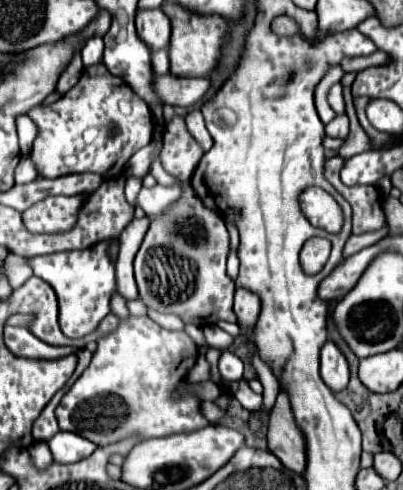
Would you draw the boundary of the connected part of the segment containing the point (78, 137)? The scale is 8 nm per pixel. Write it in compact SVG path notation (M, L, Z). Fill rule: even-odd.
M104 63L86 67L78 85L68 95L52 105L32 107L28 117L38 127L30 157L38 173L48 179L84 172L97 173L104 181L107 173L107 179L117 179L130 155L151 142L154 127L148 105L120 77L110 75Z

